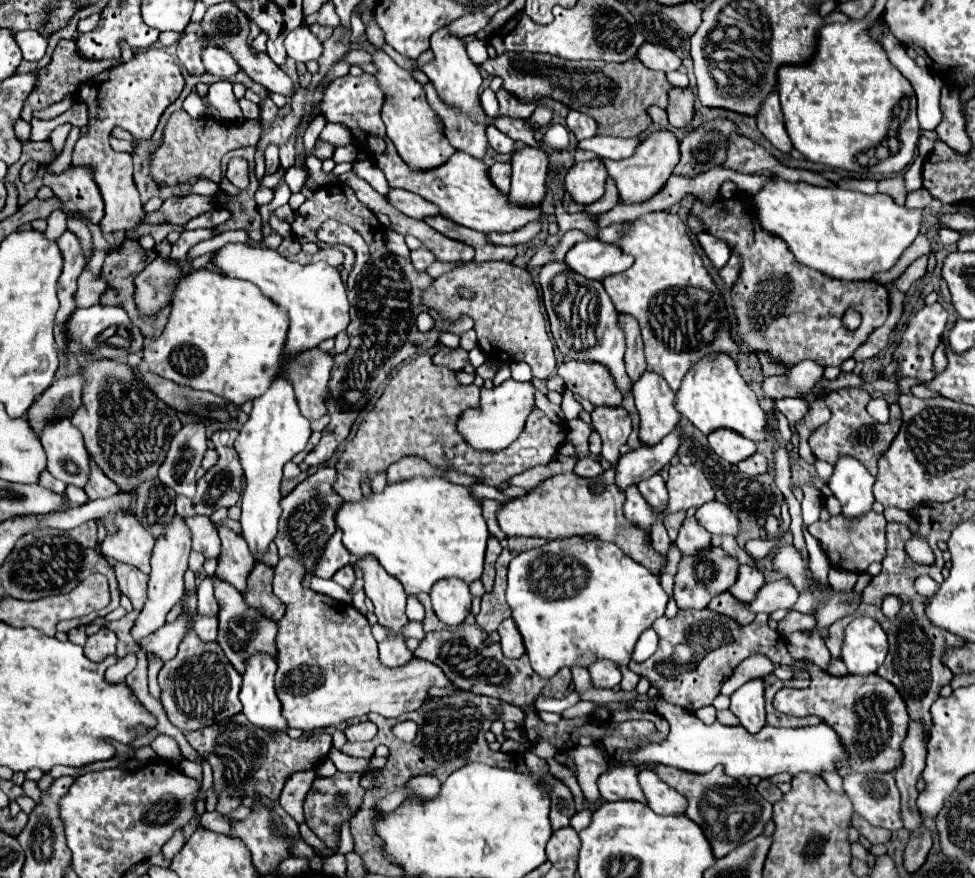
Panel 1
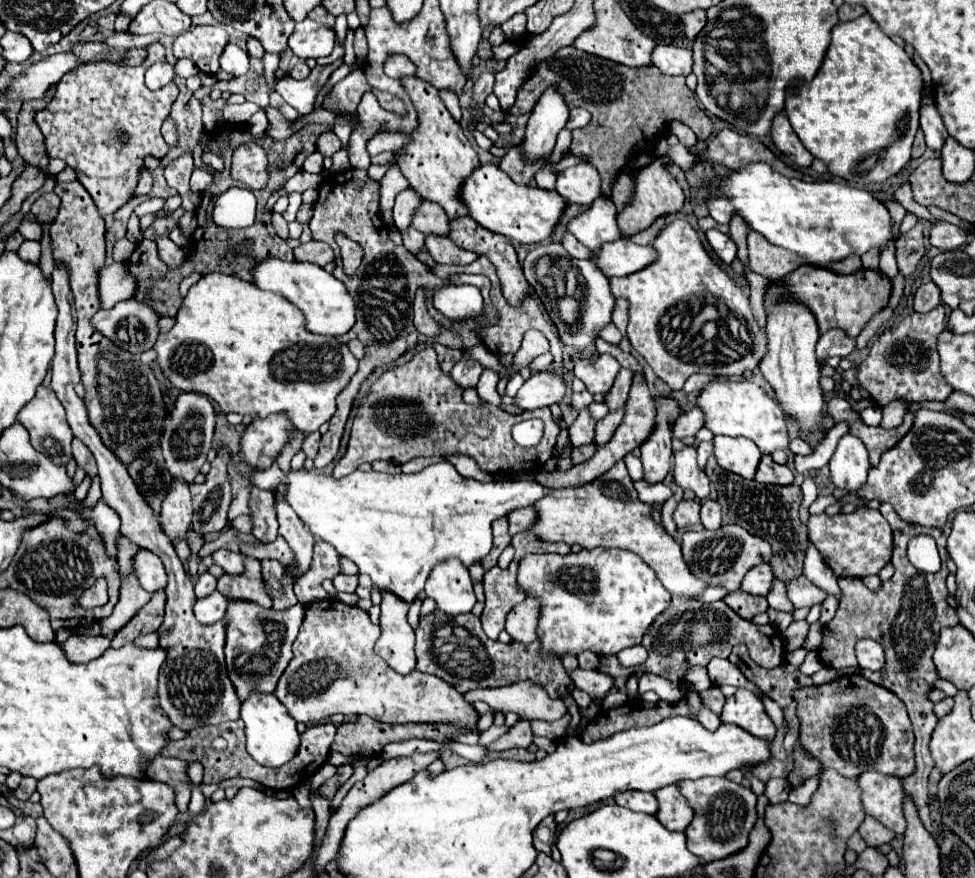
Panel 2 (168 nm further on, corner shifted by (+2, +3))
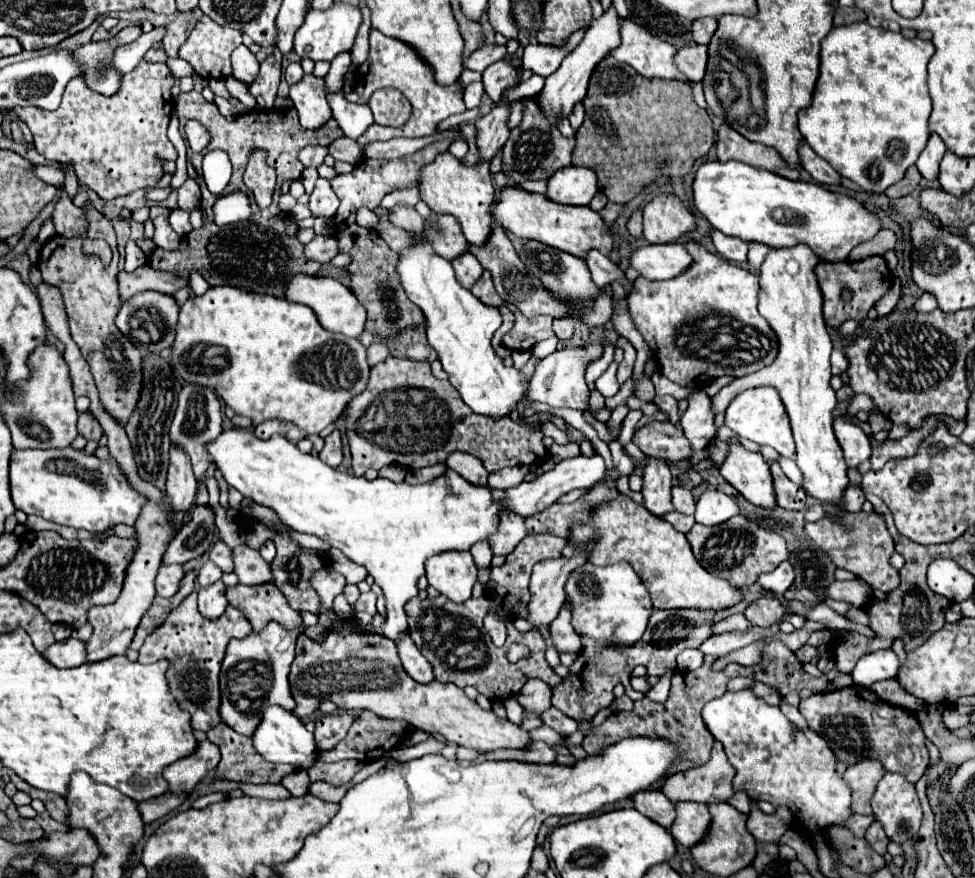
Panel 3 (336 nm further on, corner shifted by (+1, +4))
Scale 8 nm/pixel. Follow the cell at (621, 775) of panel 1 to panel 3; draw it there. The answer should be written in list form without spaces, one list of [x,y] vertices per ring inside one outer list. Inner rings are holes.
[[[640,791],[634,795],[634,807],[650,817],[652,821],[660,823],[662,827],[670,829],[670,825],[676,819],[676,807],[668,797],[664,797],[662,791]]]

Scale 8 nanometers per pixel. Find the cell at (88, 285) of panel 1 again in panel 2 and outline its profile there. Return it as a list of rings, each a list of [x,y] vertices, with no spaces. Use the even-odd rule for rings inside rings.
[[[119,262],[99,268],[97,278],[99,302],[103,308],[111,308],[115,302],[127,300],[131,294],[135,294],[135,278],[131,278],[131,274],[127,274],[127,268]]]

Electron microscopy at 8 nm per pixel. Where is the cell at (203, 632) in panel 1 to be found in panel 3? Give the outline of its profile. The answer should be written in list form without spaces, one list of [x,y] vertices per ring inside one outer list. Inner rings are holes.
[[[216,581],[210,587],[198,589],[198,609],[204,617],[216,619],[224,613],[226,607],[228,607],[228,599],[226,599],[226,587],[222,581]]]

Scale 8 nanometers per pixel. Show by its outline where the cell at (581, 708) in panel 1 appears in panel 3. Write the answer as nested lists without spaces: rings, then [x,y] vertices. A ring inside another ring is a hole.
[[[540,679],[528,681],[520,689],[520,693],[516,695],[516,699],[524,707],[524,711],[532,711],[532,713],[538,713],[538,715],[542,715],[546,709],[552,707],[550,697],[552,697],[550,687],[544,681],[540,681]]]

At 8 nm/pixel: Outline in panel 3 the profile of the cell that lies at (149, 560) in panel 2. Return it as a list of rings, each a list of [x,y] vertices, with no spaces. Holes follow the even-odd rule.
[[[162,565],[156,575],[156,593],[160,597],[174,597],[184,577],[182,565]]]

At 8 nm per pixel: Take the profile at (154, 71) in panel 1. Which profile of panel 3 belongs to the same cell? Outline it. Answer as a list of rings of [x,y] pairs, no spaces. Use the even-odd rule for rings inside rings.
[[[142,59],[134,71],[124,75],[120,93],[112,97],[96,95],[92,89],[84,85],[84,81],[80,81],[80,77],[76,77],[66,85],[62,105],[56,111],[44,111],[38,107],[16,107],[12,111],[32,131],[34,145],[40,155],[58,161],[62,165],[72,165],[80,183],[96,191],[104,201],[110,201],[128,195],[136,189],[156,187],[160,177],[164,175],[160,155],[166,155],[166,161],[176,161],[178,153],[166,135],[174,105],[170,95],[172,85],[174,85],[174,75],[170,73],[166,63],[148,63]]]

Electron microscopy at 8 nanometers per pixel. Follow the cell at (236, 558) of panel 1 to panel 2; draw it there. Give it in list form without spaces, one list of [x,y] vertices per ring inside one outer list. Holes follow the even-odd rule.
[[[245,556],[243,566],[243,574],[233,576],[225,572],[217,582],[217,590],[233,600],[253,600],[263,608],[271,608],[271,598],[265,594],[259,560]]]

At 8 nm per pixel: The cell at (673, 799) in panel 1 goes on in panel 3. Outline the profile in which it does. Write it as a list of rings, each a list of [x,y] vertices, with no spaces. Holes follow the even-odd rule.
[[[676,803],[678,817],[670,829],[672,837],[684,847],[692,849],[702,843],[708,835],[708,827],[712,823],[712,815],[706,805],[700,803]]]

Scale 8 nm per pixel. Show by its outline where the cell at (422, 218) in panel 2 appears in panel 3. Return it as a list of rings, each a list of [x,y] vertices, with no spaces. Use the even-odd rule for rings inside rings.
[[[452,215],[436,217],[436,225],[438,229],[428,229],[428,237],[432,237],[434,249],[440,253],[440,257],[452,261],[468,251],[468,241],[462,227]]]

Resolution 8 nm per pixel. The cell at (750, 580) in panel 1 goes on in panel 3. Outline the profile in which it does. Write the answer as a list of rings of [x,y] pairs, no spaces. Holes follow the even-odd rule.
[[[788,561],[780,563],[774,571],[766,573],[758,579],[758,585],[762,585],[768,591],[774,591],[778,595],[786,593],[792,583],[794,583],[794,567]]]

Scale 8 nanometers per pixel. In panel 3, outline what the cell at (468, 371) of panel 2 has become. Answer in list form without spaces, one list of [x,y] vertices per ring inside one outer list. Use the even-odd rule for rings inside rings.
[[[426,231],[414,237],[416,243],[400,251],[396,273],[408,299],[424,313],[428,343],[436,349],[444,371],[450,375],[450,383],[474,413],[494,421],[510,417],[520,403],[526,403],[528,377],[514,367],[506,367],[494,353],[492,337],[502,325],[500,311],[480,303],[458,283],[452,265],[434,251]]]

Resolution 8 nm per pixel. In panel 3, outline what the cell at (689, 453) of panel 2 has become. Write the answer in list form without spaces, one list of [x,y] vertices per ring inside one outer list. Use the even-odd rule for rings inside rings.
[[[704,391],[690,395],[690,405],[682,413],[680,425],[692,445],[692,451],[700,451],[710,445],[710,441],[716,435],[716,425],[714,425],[712,401]]]

